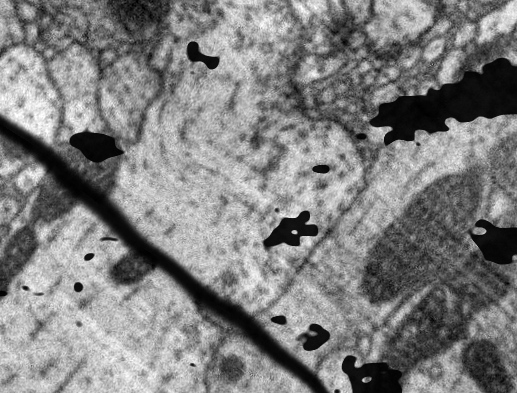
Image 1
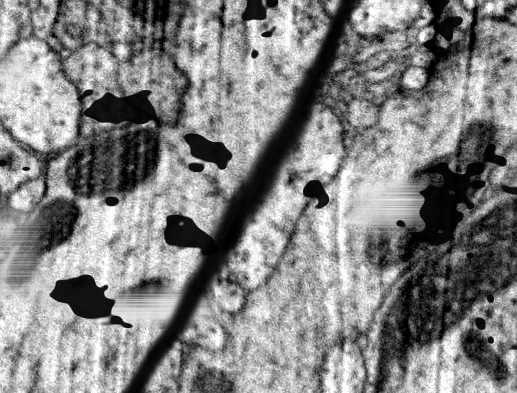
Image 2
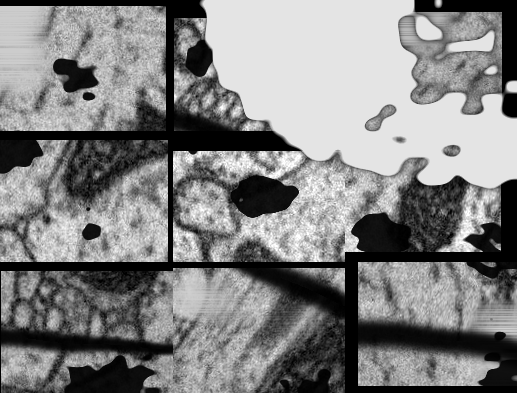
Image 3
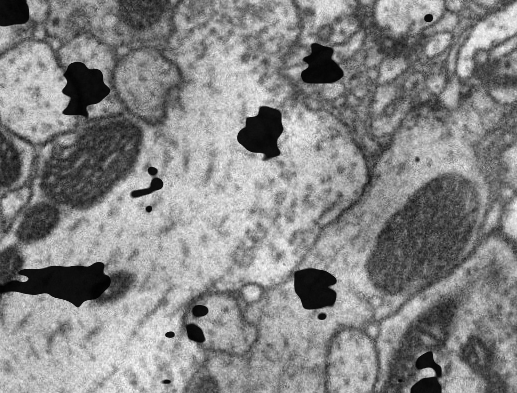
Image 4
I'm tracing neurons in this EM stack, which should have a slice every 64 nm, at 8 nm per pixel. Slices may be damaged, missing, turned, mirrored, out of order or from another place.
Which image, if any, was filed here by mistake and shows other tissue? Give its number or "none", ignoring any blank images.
none

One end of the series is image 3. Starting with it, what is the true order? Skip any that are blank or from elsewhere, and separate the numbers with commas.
3, 2, 1, 4

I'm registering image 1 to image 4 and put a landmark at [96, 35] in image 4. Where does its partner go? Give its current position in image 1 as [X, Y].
[90, 42]

